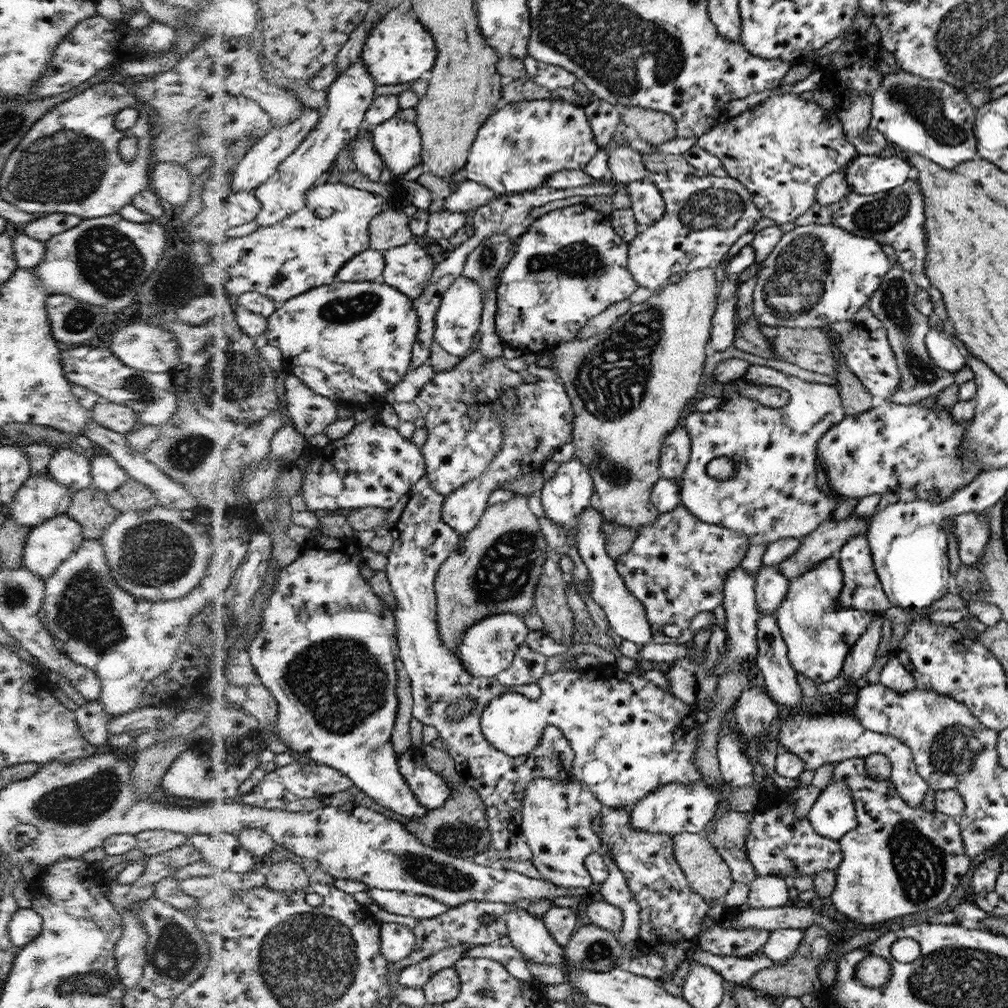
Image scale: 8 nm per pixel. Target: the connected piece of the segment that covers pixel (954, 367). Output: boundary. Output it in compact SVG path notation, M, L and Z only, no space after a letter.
M932 326L927 332L925 345L936 366L954 373L966 367L966 358L961 354L954 335L942 330L941 326Z

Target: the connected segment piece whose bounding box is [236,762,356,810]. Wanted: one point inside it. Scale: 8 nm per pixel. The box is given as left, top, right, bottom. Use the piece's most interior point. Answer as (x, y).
(278, 789)

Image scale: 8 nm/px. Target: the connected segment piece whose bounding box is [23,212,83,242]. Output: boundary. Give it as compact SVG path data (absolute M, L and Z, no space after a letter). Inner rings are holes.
M54 212L43 215L40 218L35 218L32 222L29 222L24 228L23 233L27 234L30 238L34 238L34 240L46 242L51 236L70 230L82 219L74 214Z

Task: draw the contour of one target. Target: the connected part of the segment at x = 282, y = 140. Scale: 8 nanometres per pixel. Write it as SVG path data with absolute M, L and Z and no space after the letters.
M310 107L294 124L278 127L273 130L269 136L266 136L260 142L254 145L254 148L248 152L242 162L234 170L232 179L233 192L256 192L260 186L268 182L278 171L281 170L281 164L286 162L290 156L297 153L302 144L310 137L313 130L321 123L323 114L320 107Z

